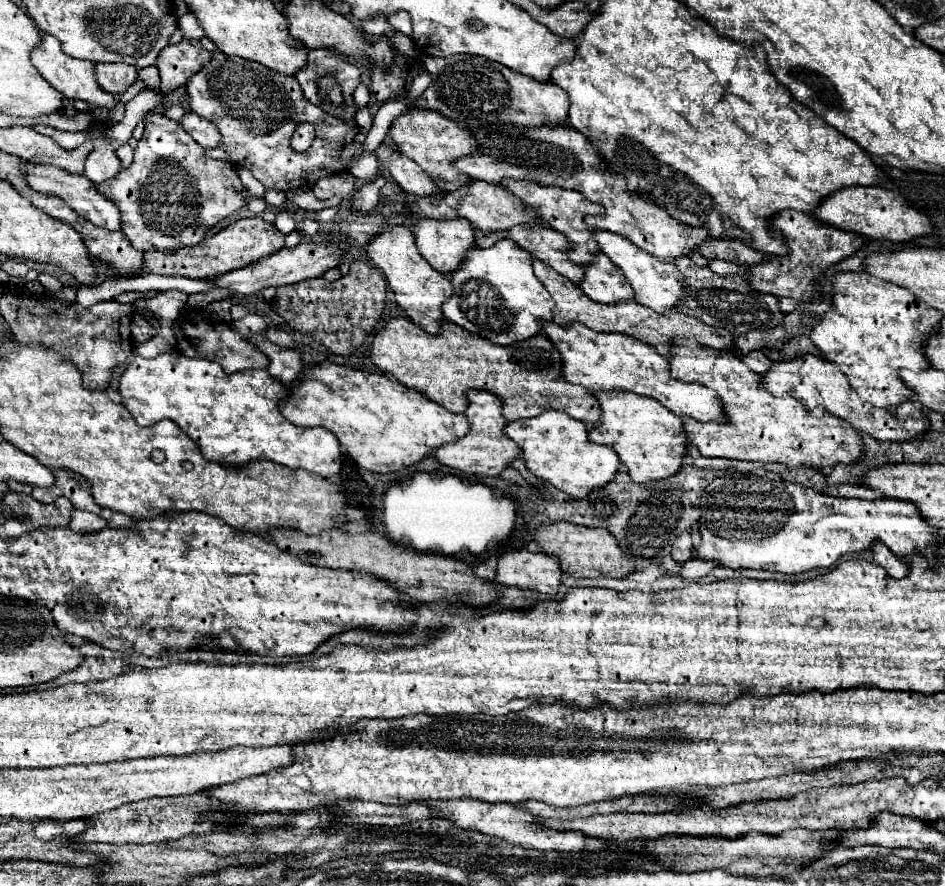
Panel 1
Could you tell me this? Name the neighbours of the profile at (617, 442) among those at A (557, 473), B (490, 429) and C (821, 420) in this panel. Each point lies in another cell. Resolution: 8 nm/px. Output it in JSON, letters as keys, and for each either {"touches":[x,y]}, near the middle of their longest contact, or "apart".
{"A":{"touches":[604,445]},"B":"apart","C":{"touches":[684,429]}}

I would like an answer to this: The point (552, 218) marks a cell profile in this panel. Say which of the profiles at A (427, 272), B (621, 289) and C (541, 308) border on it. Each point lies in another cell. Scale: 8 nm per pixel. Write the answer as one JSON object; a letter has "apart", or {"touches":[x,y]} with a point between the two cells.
{"A":"apart","B":{"touches":[593,259]},"C":"apart"}

